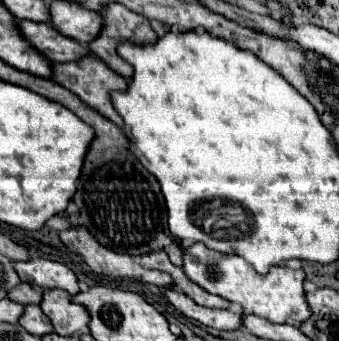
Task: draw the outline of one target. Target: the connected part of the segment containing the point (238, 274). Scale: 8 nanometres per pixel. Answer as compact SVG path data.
M192 244L184 250L184 274L202 286L206 292L218 294L230 302L240 304L246 312L254 316L262 316L272 322L300 324L310 316L306 298L304 298L304 270L292 270L288 266L272 266L268 274L256 274L244 258L238 254L222 254L216 250L208 250L204 244Z

